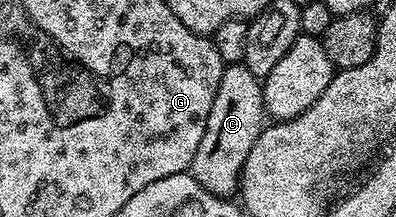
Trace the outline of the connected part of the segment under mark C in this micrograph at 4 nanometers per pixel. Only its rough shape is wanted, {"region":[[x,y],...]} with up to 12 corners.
{"region":[[227,65],[191,175],[231,197],[265,127],[264,85]]}

